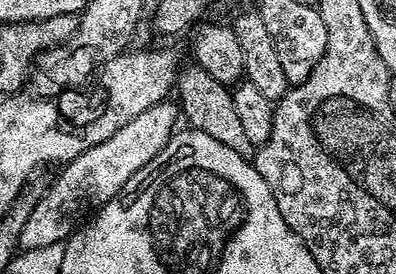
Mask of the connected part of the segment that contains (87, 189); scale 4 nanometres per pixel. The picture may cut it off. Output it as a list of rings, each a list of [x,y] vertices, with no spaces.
[[[165,100],[154,104],[146,108],[146,112],[134,116],[130,124],[122,124],[122,128],[118,128],[110,140],[102,140],[102,144],[82,152],[82,156],[67,163],[61,169],[64,171],[57,176],[56,183],[44,195],[41,193],[37,197],[26,225],[22,228],[21,247],[24,250],[37,250],[67,240],[93,213],[94,208],[115,198],[135,179],[142,167],[150,164],[150,160],[154,160],[154,156],[166,148],[177,129],[176,118],[178,122],[178,106],[175,101]]]

